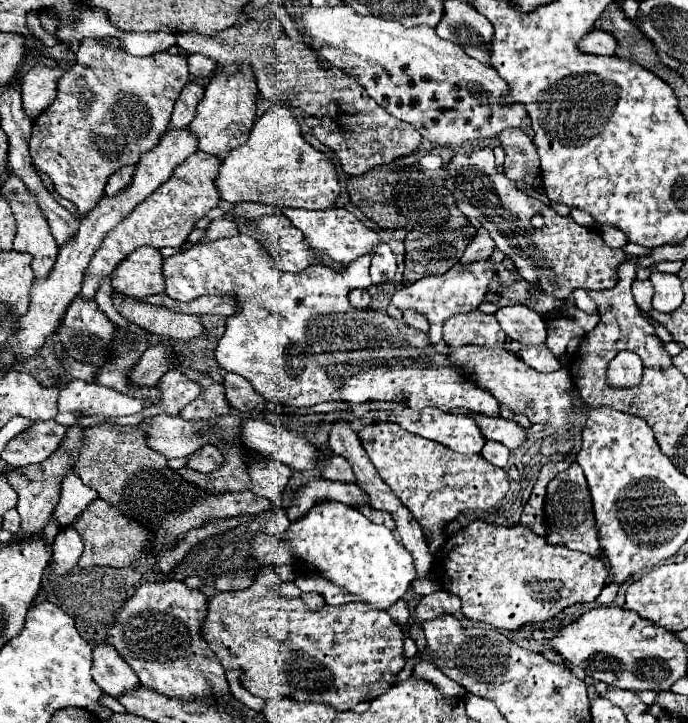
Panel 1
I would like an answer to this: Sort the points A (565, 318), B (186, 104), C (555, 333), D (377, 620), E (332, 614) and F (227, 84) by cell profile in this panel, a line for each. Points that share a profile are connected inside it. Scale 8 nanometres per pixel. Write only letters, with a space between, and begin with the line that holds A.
A C
B
D E
F

